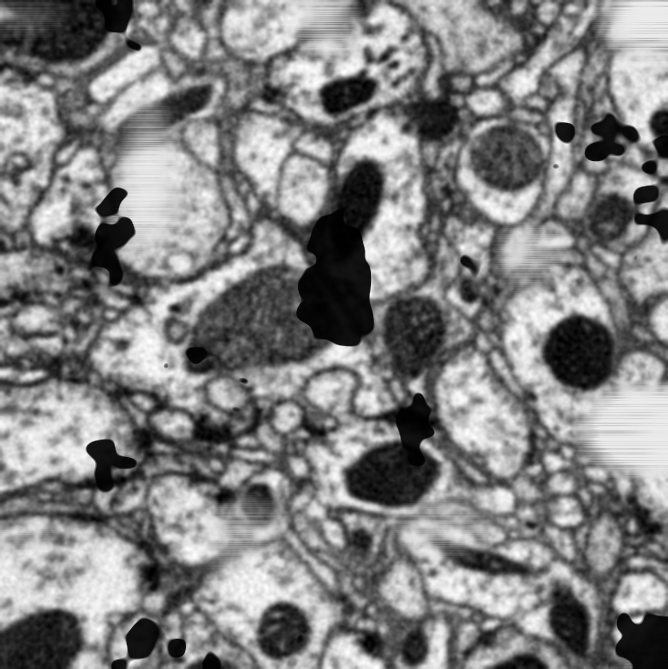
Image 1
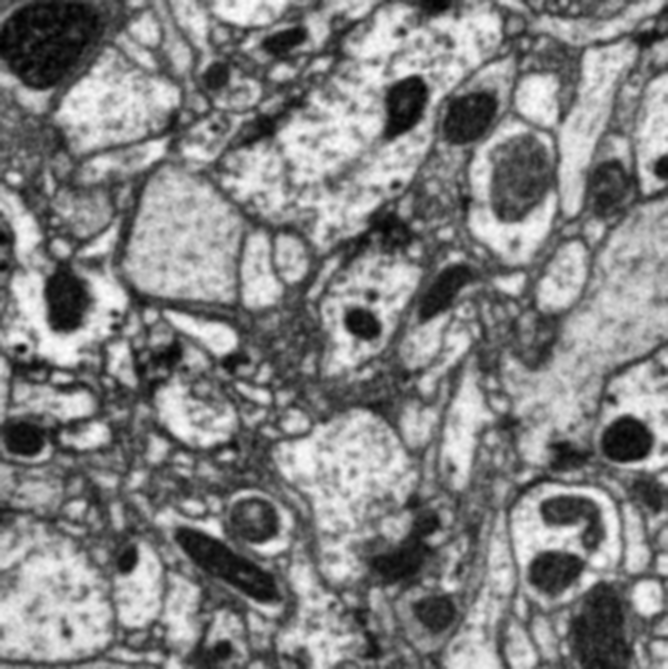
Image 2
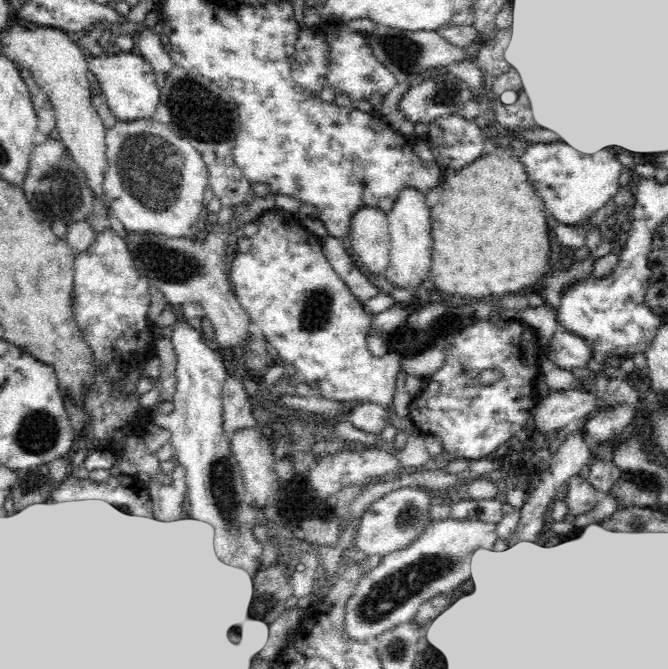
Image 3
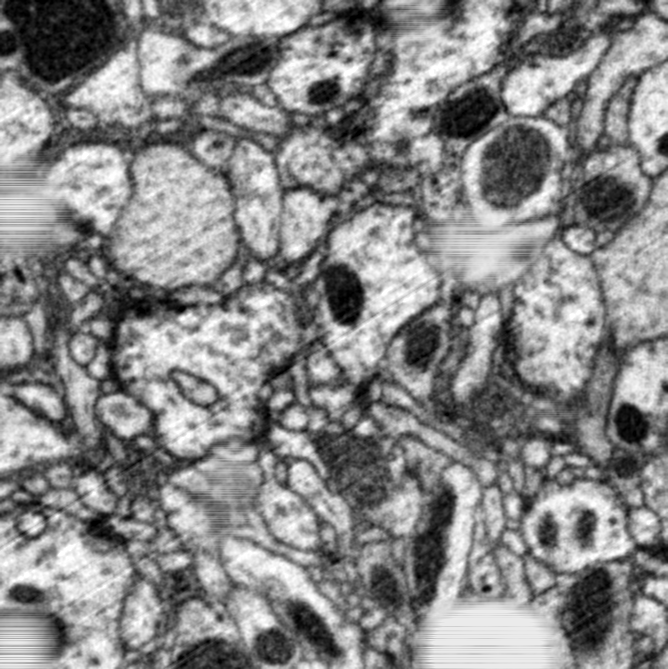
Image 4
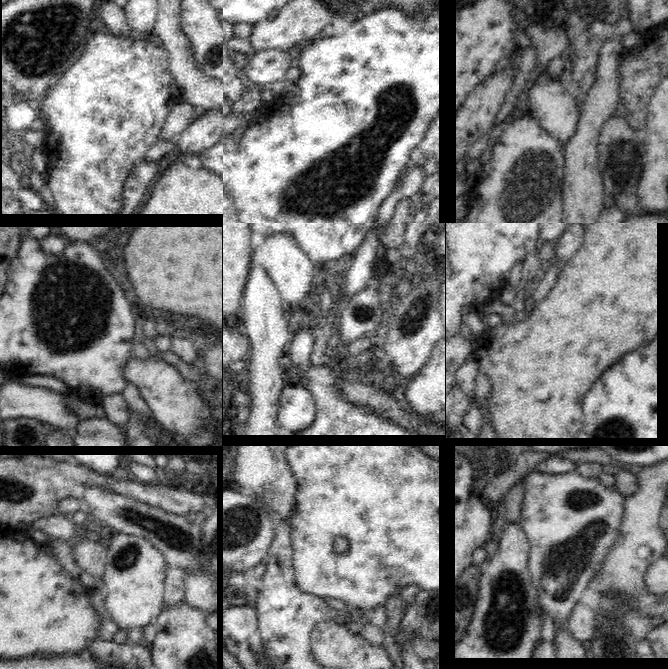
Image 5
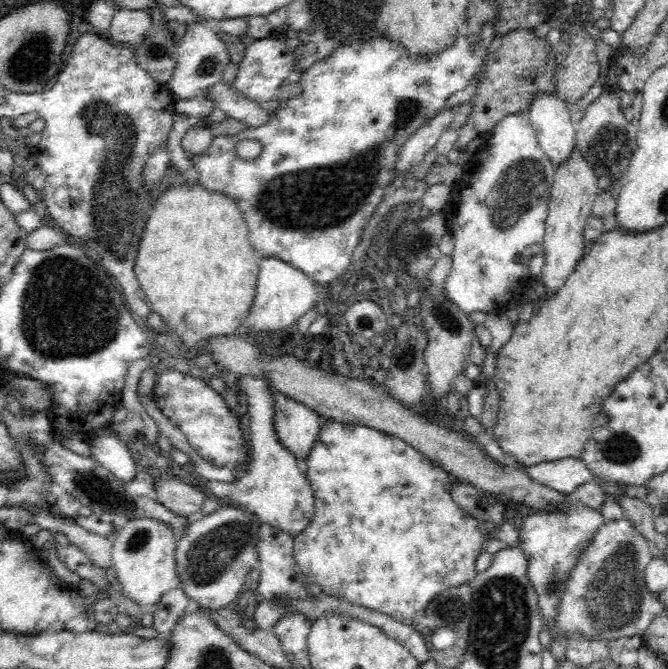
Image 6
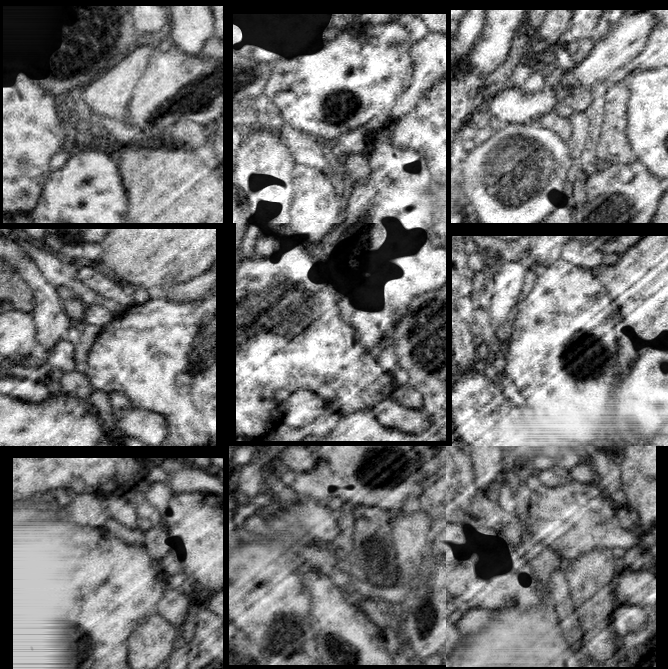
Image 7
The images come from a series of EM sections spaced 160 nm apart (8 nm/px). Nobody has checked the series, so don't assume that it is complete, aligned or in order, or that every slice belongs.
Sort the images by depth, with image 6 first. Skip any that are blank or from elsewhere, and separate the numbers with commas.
6, 5, 2, 3, 4, 7, 1

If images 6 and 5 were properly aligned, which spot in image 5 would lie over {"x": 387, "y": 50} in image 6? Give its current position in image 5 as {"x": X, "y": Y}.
{"x": 380, "y": 49}

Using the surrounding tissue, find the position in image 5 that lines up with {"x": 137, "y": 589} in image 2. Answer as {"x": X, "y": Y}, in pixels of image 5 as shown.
{"x": 131, "y": 598}

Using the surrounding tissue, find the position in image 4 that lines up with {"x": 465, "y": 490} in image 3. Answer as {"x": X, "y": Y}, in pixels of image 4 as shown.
{"x": 202, "y": 490}

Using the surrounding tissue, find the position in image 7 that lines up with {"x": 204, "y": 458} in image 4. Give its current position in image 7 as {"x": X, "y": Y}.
{"x": 216, "y": 470}

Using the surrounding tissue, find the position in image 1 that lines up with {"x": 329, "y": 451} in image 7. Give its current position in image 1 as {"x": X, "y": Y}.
{"x": 324, "y": 455}

